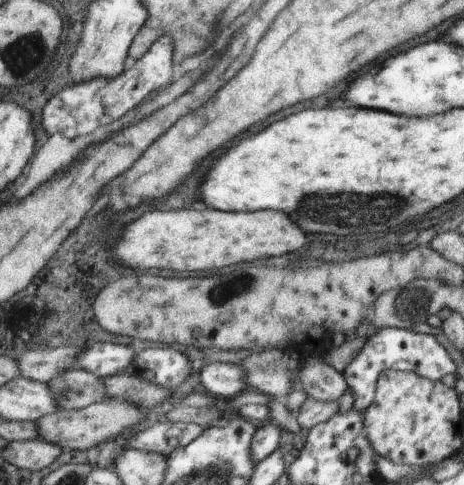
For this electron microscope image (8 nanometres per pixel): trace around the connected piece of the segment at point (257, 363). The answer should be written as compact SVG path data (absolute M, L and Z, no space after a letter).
M281 350L253 354L241 362L243 380L247 386L259 389L259 392L265 395L281 399L285 399L293 392L289 376L295 367L295 360L291 360Z

